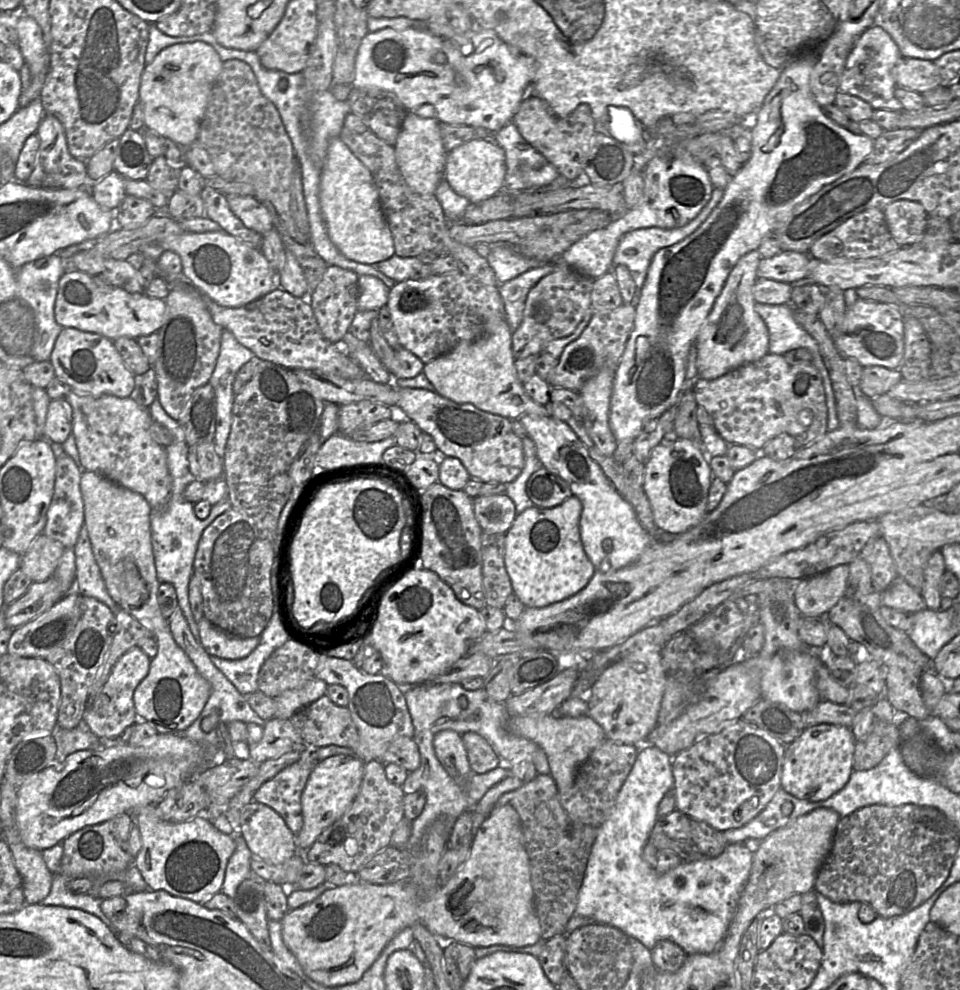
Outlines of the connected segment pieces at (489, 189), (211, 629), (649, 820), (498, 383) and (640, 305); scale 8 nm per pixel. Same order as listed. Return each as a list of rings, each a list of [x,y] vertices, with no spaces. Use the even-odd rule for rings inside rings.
[[[491,138],[470,141],[446,155],[445,179],[455,193],[470,203],[484,201],[502,192],[505,175],[505,152]]]
[[[205,617],[198,622],[201,645],[205,651],[218,658],[237,660],[248,656],[259,644],[260,638],[240,638],[214,626]]]
[[[645,743],[636,745],[638,754],[627,779],[621,787],[608,819],[598,826],[598,835],[588,859],[578,893],[574,914],[597,923],[616,927],[652,950],[663,939],[678,944],[687,955],[708,954],[718,948],[727,934],[752,870],[754,853],[744,843],[728,844],[718,857],[683,861],[676,868],[659,874],[643,859],[643,850],[657,823],[658,806],[664,795],[674,788],[672,757]]]
[[[506,321],[495,330],[468,342],[462,342],[446,354],[425,364],[423,373],[435,392],[458,404],[472,404],[476,408],[516,420],[524,415],[550,416],[545,405],[535,403],[518,379],[511,347],[512,333]]]
[[[819,48],[805,50],[792,59],[783,67],[780,77],[770,93],[767,95],[764,103],[751,117],[748,123],[749,138],[751,141],[752,154],[747,163],[742,165],[738,172],[732,176],[728,185],[724,189],[723,196],[717,206],[712,210],[707,219],[688,237],[681,242],[658,250],[652,257],[647,271],[646,279],[642,287],[638,303],[636,305],[636,315],[633,330],[627,340],[624,353],[621,357],[616,373],[614,375],[612,394],[610,399],[609,425],[617,442],[623,440],[634,440],[643,430],[649,421],[655,421],[666,410],[678,404],[680,396],[685,391],[686,381],[685,372],[687,358],[691,347],[696,342],[698,332],[710,313],[713,305],[719,296],[727,277],[736,265],[737,261],[750,251],[757,250],[762,238],[772,230],[775,230],[779,224],[789,215],[792,209],[817,193],[823,186],[828,185],[840,177],[854,171],[873,149],[874,140],[865,135],[856,135],[848,129],[839,126],[825,114],[823,109],[816,103],[810,89],[810,76],[812,69],[818,60]]]

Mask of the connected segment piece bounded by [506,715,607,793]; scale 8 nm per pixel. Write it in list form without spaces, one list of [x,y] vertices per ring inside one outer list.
[[[511,715],[506,722],[506,730],[513,735],[529,739],[541,747],[547,756],[550,775],[559,793],[567,792],[573,786],[580,767],[592,751],[607,739],[602,727],[589,715],[578,717]]]

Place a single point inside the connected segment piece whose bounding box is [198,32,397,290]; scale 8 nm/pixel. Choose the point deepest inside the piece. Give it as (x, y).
(311, 118)

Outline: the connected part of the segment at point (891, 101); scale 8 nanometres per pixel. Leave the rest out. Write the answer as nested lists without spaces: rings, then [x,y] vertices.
[[[871,26],[859,37],[847,57],[839,91],[864,100],[874,110],[903,111],[902,104],[894,95],[897,85],[892,76],[892,69],[900,58],[899,48],[890,35],[881,27]]]

